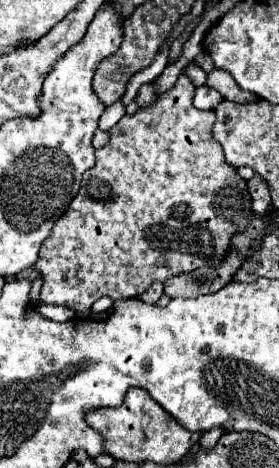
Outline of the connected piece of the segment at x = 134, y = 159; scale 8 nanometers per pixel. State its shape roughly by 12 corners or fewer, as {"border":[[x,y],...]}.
{"border":[[180,76],[124,116],[34,268],[44,304],[216,266],[252,200]]}

